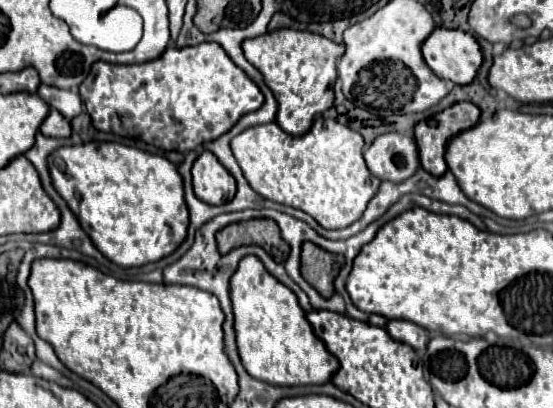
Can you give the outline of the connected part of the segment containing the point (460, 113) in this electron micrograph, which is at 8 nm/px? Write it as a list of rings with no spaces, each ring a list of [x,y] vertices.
[[[457,102],[443,112],[421,120],[415,124],[415,144],[419,150],[421,166],[433,174],[441,176],[447,170],[445,164],[445,144],[457,132],[471,128],[479,122],[481,110],[471,102]]]

